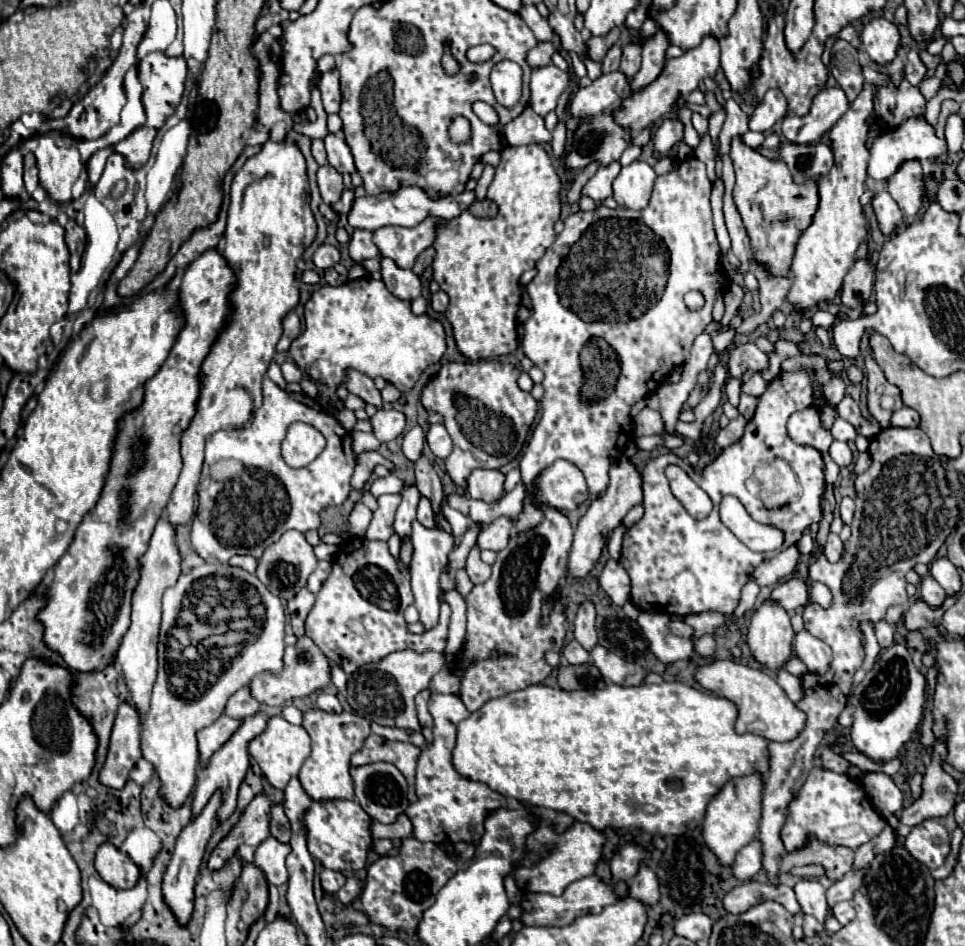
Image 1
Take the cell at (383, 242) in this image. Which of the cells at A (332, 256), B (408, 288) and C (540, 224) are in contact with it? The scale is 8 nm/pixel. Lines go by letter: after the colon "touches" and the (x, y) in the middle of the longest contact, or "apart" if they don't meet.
A: apart
B: touches (395, 263)
C: touches (437, 231)

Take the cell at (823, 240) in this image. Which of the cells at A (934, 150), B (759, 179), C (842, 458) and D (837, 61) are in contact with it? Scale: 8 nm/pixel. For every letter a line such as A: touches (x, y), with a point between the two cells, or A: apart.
A: touches (867, 163)
B: touches (807, 227)
C: apart
D: touches (859, 93)

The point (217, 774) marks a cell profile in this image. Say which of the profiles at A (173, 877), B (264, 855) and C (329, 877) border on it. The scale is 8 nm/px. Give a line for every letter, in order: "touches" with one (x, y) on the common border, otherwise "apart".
A: touches (207, 803)
B: apart
C: apart

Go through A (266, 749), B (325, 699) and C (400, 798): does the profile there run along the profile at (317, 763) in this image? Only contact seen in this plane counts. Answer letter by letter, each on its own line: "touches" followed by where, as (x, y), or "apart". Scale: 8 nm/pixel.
A: touches (310, 748)
B: touches (327, 711)
C: touches (352, 782)

